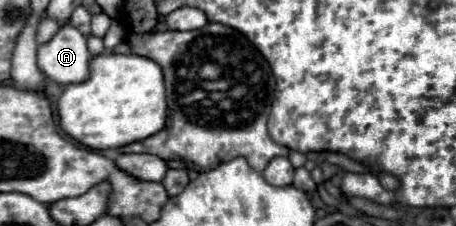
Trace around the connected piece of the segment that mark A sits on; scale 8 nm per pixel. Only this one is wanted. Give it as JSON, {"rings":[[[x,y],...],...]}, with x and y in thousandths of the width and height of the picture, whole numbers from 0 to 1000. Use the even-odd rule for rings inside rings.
{"rings":[[[143,106],[129,142],[81,221],[90,319],[125,372],[173,372],[195,354],[200,239],[191,168],[160,115]]]}

